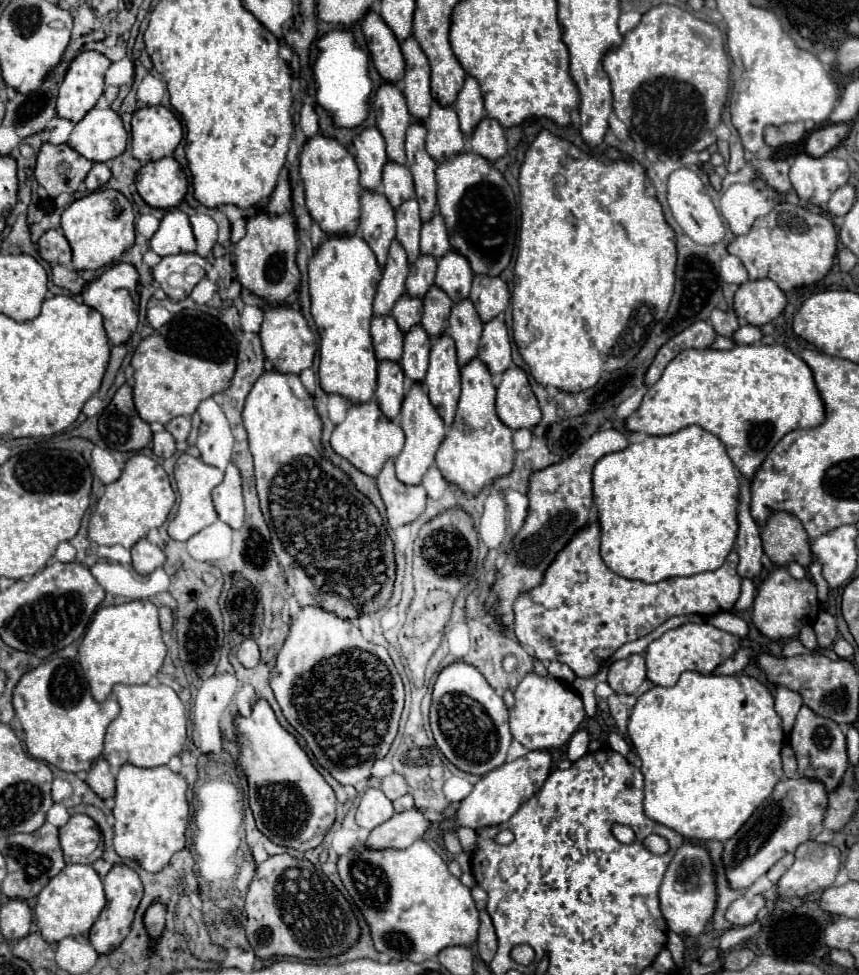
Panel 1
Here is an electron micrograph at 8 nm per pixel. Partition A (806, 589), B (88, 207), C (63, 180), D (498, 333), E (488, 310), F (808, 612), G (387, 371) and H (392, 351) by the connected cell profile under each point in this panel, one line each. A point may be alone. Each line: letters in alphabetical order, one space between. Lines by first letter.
A F
B
C
D
E
G
H

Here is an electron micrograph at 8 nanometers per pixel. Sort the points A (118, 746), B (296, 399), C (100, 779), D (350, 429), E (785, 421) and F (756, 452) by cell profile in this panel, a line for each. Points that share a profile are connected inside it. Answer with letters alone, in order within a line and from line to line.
A
B
C
D
E F

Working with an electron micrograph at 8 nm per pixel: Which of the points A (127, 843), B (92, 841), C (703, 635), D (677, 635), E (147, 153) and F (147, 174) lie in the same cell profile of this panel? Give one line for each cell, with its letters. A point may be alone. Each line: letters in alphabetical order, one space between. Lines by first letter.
A
B
C D
E
F

